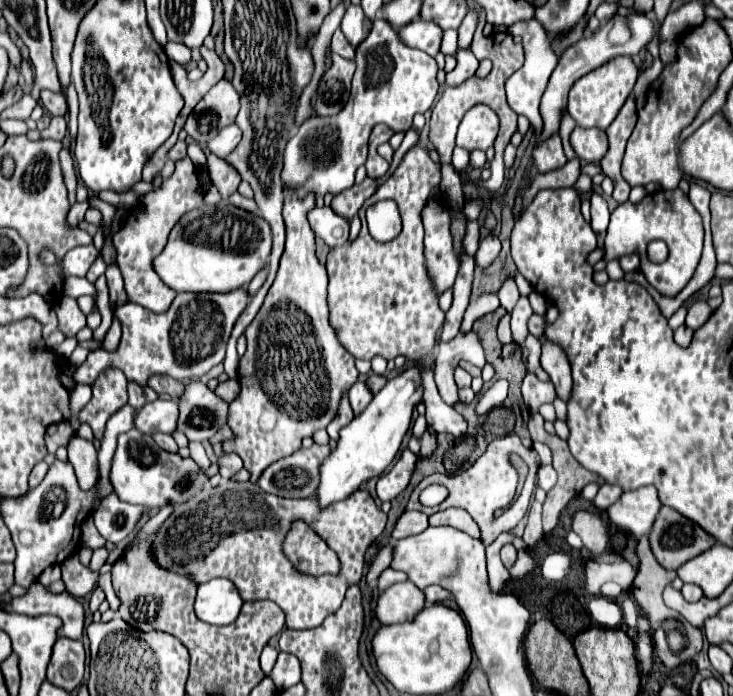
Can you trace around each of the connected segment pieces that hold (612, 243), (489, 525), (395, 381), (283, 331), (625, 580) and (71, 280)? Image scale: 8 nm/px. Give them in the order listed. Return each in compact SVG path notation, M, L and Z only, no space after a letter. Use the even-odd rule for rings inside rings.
M675 188L675 190L662 190L662 192L648 194L639 204L630 201L619 204L611 212L611 224L605 236L603 260L611 262L627 254L639 254L641 272L645 274L647 282L663 296L677 296L695 274L695 268L701 258L701 248L703 248L701 216L689 202L687 194L681 188ZM651 240L667 242L669 258L665 262L653 264L647 260L647 244Z
M507 434L507 436L503 436L503 438L495 438L495 440L487 446L487 452L485 452L469 470L465 470L463 474L457 474L457 476L451 476L451 474L431 474L431 476L423 478L421 484L413 490L407 508L409 508L409 510L421 510L421 512L425 512L425 514L435 514L435 512L445 510L445 508L449 508L449 506L465 508L465 510L477 520L477 524L479 524L479 528L481 528L481 534L483 534L483 542L485 542L485 544L491 544L501 532L513 528L513 526L493 526L493 512L495 512L497 508L507 508L507 506L511 504L513 496L515 496L515 490L517 490L517 470L515 470L513 464L511 464L511 456L513 456L513 454L517 454L517 456L521 456L521 458L525 460L525 464L529 466L529 478L531 478L531 476L537 472L537 468L539 468L539 460L537 460L535 450L525 448L523 442L521 442L521 438L519 438L517 434ZM431 484L441 484L441 486L445 486L445 488L449 490L449 496L447 496L439 506L427 508L427 506L423 506L423 504L419 502L419 494L421 494L421 490L425 490L425 488L431 486Z
M415 364L403 374L391 378L381 388L381 392L373 396L365 412L361 416L355 416L355 420L351 420L351 424L341 430L337 448L321 466L321 484L317 488L321 506L347 498L369 478L383 474L383 470L393 462L395 454L401 448L403 436L411 426L413 410L419 402L423 402L423 372L425 368Z
M289 190L285 192L283 219L287 228L287 242L281 256L279 272L265 296L261 310L245 330L247 352L239 360L237 370L241 392L229 404L231 406L229 426L235 434L235 440L223 442L223 450L237 452L243 458L245 468L251 472L251 482L257 482L257 476L273 462L297 452L305 436L313 436L317 430L325 428L335 418L341 396L359 380L355 356L341 346L337 332L329 322L329 304L327 304L329 276L325 266L317 260L315 254L315 234L307 220L311 208L315 208L315 194L299 198L293 196L293 192Z
M589 560L585 568L585 588L593 596L597 596L605 582L617 582L619 586L631 586L631 582L635 580L635 574L637 574L637 568L629 564L627 560L619 560L613 564L605 564L605 562L599 564L599 562Z
M67 277L63 286L64 295L78 298L82 295L90 295L96 297L97 291L95 285L90 283L86 278Z

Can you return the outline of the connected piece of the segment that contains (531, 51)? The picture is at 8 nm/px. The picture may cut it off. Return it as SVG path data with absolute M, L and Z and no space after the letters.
M531 18L531 20L521 20L521 22L513 24L513 26L511 26L511 34L521 34L521 36L523 36L525 64L523 64L523 68L521 68L519 72L515 72L505 84L507 102L509 102L509 106L511 106L517 114L525 114L525 116L529 118L531 126L535 128L535 134L539 134L539 132L541 132L541 126L543 126L541 116L539 116L539 102L541 102L541 96L543 96L543 92L545 92L545 88L547 88L549 76L551 76L551 72L553 72L555 66L557 66L557 56L555 56L555 52L553 52L551 46L549 46L549 40L547 40L545 30L541 28L541 24L539 24L535 18Z

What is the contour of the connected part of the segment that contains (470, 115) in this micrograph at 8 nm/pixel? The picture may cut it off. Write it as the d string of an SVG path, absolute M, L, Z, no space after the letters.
M477 104L463 116L457 132L457 146L465 150L487 150L497 136L497 114L485 104Z

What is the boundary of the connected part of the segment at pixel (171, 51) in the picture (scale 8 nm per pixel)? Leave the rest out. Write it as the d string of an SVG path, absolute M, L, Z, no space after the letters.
M167 42L165 44L165 52L169 56L169 60L179 62L181 66L185 66L191 60L191 50L185 44L177 44L177 42Z

